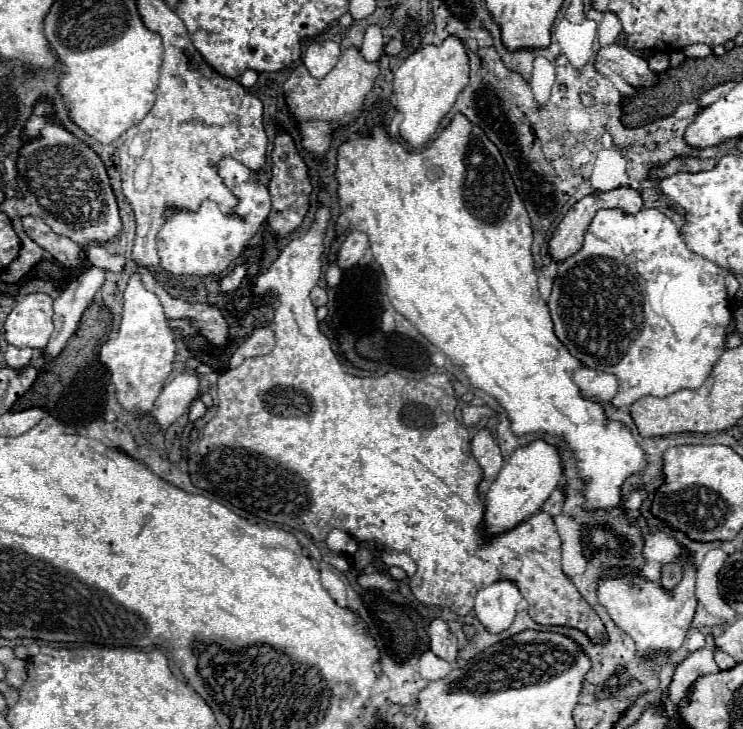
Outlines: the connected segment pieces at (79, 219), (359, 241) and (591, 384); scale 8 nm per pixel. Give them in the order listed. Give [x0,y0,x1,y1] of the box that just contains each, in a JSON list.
[[16,97,122,247],[338,231,368,269],[572,367,618,403]]

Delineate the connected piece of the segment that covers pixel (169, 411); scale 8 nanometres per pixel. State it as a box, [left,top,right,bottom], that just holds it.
[154,373,200,429]

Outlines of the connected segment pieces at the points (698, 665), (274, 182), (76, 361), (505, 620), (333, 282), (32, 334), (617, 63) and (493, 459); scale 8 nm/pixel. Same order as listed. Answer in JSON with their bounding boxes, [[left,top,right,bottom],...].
[[666,635,720,705],[268,133,310,237],[12,303,112,431],[476,581,522,633],[326,263,343,287],[4,293,54,349],[596,43,658,87],[470,429,502,499]]

